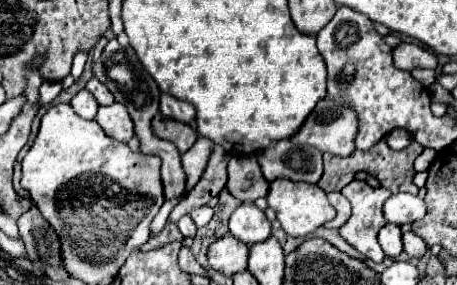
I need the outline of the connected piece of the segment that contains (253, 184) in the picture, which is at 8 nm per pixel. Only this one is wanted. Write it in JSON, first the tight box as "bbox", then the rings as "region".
{"bbox":[227,156,269,202],"region":[[[233,156],[229,160],[227,190],[241,202],[255,202],[267,196],[269,182],[263,178],[255,156]]]}

